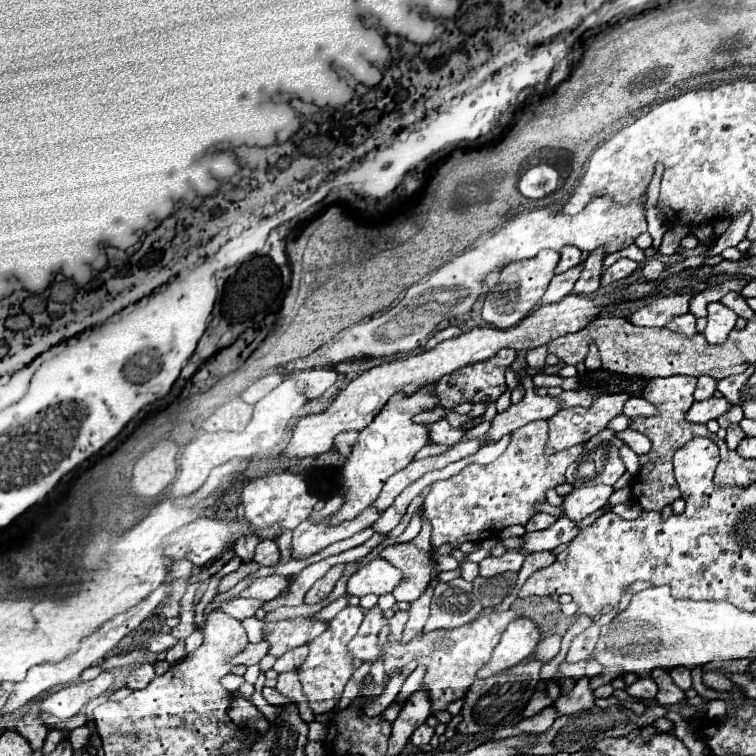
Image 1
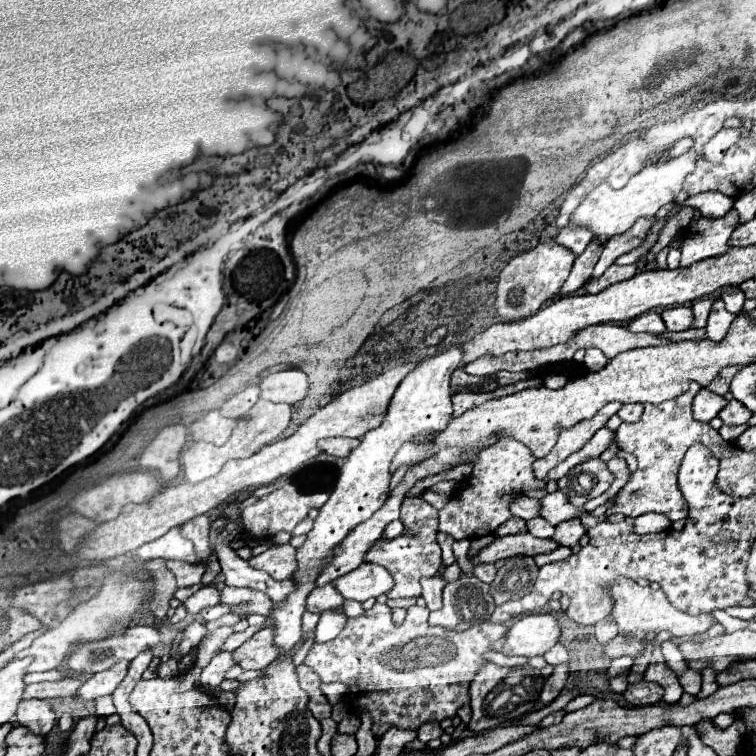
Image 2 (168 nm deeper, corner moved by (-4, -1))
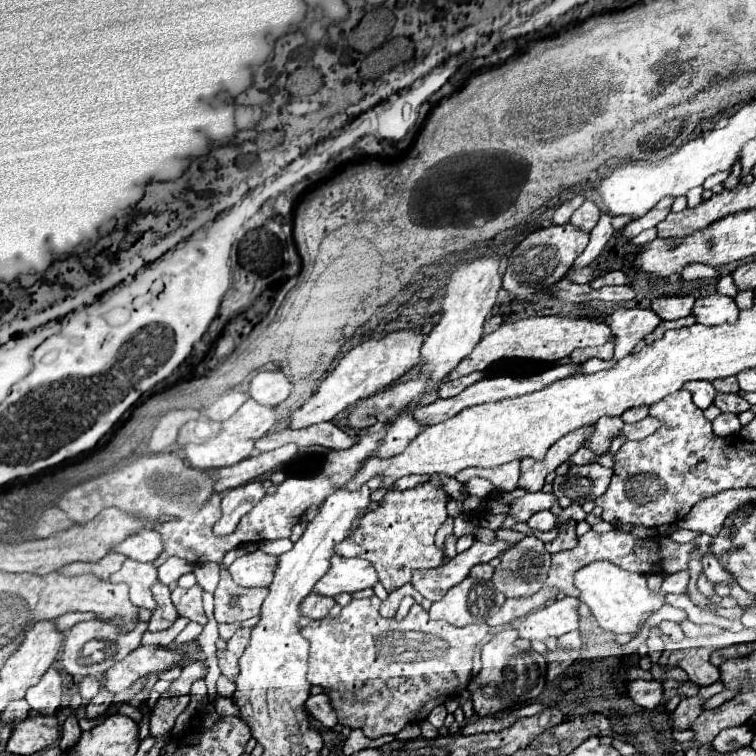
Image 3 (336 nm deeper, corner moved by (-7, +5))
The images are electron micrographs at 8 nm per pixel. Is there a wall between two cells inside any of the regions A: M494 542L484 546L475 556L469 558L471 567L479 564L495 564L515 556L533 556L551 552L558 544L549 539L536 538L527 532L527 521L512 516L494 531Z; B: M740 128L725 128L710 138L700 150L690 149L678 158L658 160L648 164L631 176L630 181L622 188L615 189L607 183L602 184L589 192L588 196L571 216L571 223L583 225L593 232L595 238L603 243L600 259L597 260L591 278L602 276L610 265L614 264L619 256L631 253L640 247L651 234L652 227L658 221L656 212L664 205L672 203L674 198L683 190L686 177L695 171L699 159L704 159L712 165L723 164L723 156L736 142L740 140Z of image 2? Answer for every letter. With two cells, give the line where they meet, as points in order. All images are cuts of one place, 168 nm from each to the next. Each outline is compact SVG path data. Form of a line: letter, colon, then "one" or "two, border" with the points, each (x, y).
A: two, border (526, 530), (524, 533), (496, 537)
B: two, border (655, 215), (640, 217), (629, 229), (612, 235), (603, 243)

